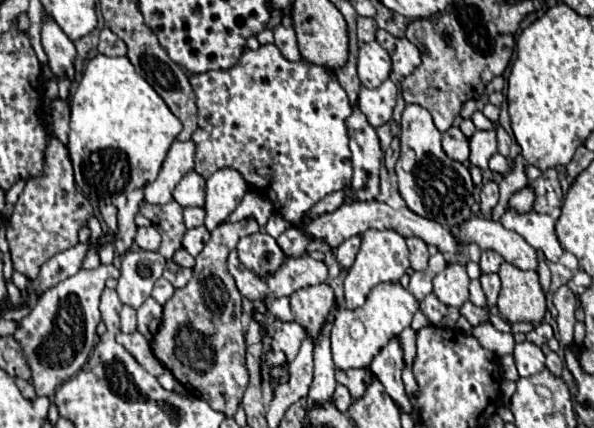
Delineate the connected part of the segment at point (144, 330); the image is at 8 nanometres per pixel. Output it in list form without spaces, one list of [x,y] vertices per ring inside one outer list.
[[[152,297],[138,309],[138,331],[146,337],[148,343],[152,343],[152,333],[148,331],[148,323],[154,317],[162,317],[162,305],[158,305]]]

